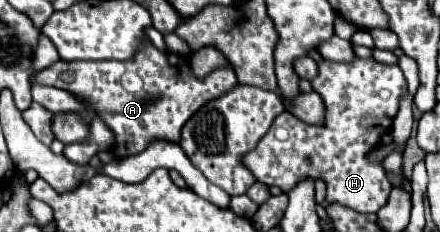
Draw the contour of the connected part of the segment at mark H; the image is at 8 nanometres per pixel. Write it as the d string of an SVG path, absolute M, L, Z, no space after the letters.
M356 58L354 64L338 64L338 62L322 60L318 62L318 68L320 72L318 72L318 78L312 80L312 86L314 86L314 92L318 92L326 100L328 112L326 112L324 124L320 128L312 128L310 124L298 120L294 114L282 112L282 116L274 120L266 136L258 142L258 146L244 156L244 164L254 172L258 182L268 186L278 186L284 192L288 192L304 176L310 176L314 180L322 178L328 186L324 206L328 202L340 202L348 208L354 208L356 212L366 212L366 214L378 212L386 204L392 186L388 182L384 168L380 164L368 162L366 154L378 148L380 136L390 130L392 120L400 110L400 100L406 98L408 94L406 78L398 66L386 66L386 64L378 64L376 60L362 60L362 58Z

